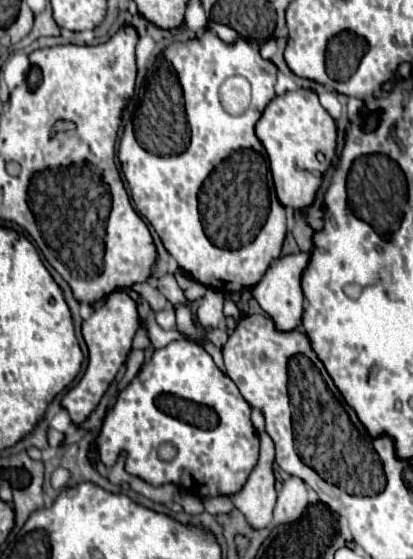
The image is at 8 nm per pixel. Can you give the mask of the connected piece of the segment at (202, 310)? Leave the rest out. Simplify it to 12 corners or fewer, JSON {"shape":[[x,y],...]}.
{"shape":[[210,288],[196,310],[200,326],[216,328],[224,318],[224,294]]}

